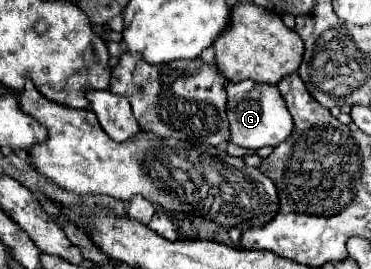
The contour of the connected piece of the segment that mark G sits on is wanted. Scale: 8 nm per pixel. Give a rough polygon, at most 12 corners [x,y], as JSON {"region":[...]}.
{"region":[[227,82],[233,144],[277,146],[293,120],[277,86]]}

